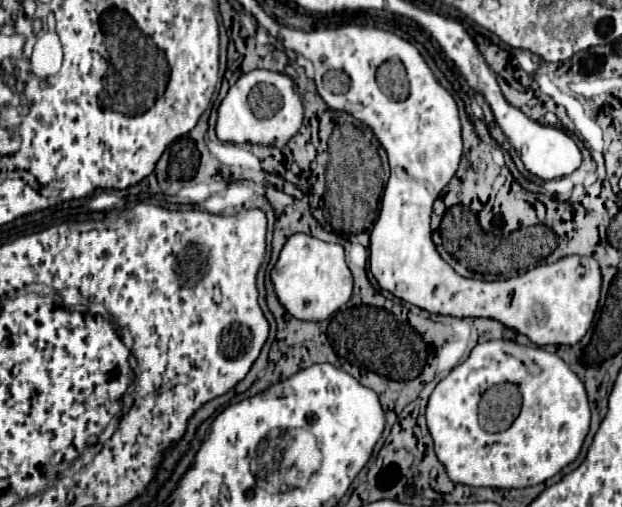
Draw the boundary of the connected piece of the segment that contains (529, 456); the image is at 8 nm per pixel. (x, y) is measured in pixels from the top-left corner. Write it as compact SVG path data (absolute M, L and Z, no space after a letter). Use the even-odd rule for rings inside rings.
M503 338L479 342L469 358L437 384L427 404L427 426L435 454L449 478L467 486L489 488L527 488L555 476L577 458L589 432L589 418L583 382L557 354ZM501 382L519 386L523 406L509 430L491 434L481 430L477 422L477 402L491 384Z

